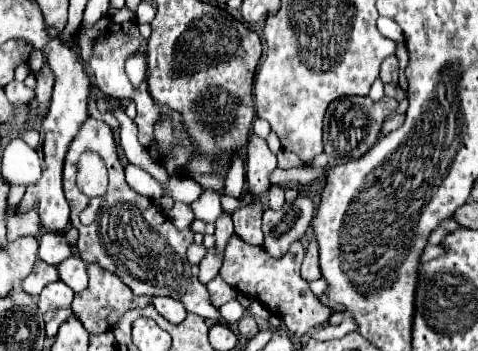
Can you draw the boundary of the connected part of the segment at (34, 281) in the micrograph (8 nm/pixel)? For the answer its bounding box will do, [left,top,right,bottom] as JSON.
[21,261,57,297]

